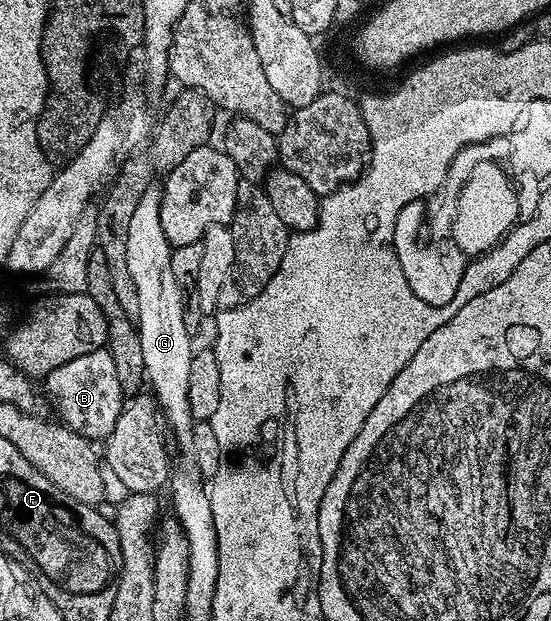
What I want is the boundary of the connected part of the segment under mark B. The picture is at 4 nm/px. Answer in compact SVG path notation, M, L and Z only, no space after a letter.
M95 349L77 355L72 361L57 367L48 377L50 395L62 414L61 422L77 435L85 435L91 441L108 440L124 410L122 379L118 376L119 360L114 360L109 353L106 349Z

